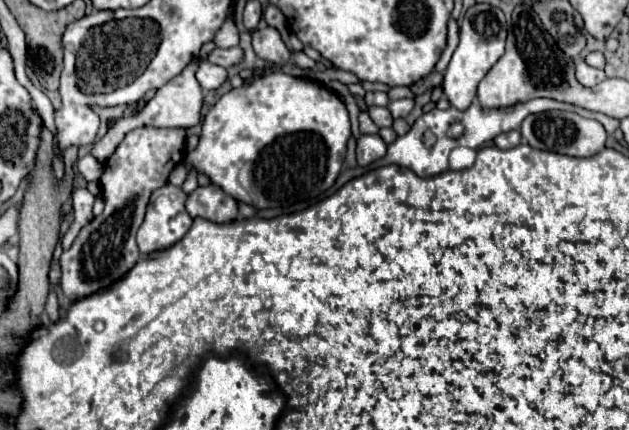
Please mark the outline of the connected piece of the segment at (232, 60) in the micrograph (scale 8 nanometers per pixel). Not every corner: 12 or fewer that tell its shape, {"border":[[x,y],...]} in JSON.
{"border":[[215,49],[207,61],[229,69],[243,61],[243,49]]}

